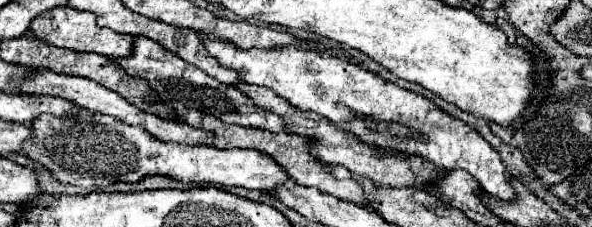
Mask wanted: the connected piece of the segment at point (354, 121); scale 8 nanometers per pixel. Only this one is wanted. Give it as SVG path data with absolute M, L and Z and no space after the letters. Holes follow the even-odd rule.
M202 37L202 41L208 53L216 57L220 65L228 69L236 69L244 83L268 87L276 95L284 97L290 105L300 107L304 111L316 111L318 115L324 115L338 127L354 131L360 139L366 139L368 143L376 143L380 147L398 147L398 151L404 151L410 155L412 153L424 155L432 163L442 165L444 169L452 169L452 171L464 169L478 181L478 185L486 193L498 195L498 199L514 199L514 187L510 187L510 177L514 179L514 175L508 173L508 167L504 165L500 153L494 151L494 147L476 129L468 127L464 121L442 111L428 97L418 95L414 91L400 89L398 85L384 81L376 73L366 71L360 65L354 65L340 57L320 55L320 53L300 49L300 47L284 47L284 49L274 49L274 51L272 49L240 51L232 43L222 43L214 37ZM358 113L370 115L378 121L402 123L426 135L428 141L406 139L406 137L392 135L388 131L380 133L376 129L370 129L362 119L358 119L356 117Z

